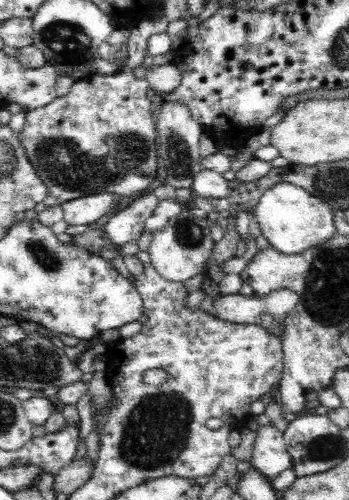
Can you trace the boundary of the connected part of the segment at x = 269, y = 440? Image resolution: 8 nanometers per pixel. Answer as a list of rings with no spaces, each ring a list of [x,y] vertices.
[[[254,425],[255,441],[251,463],[263,475],[276,477],[291,468],[293,458],[287,449],[284,433],[273,425]]]

